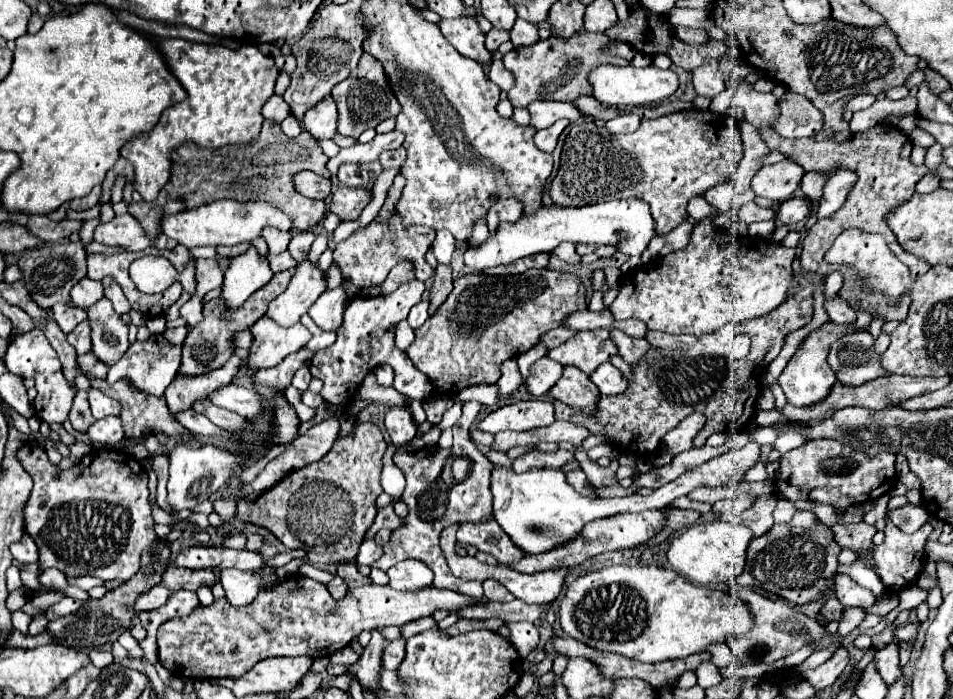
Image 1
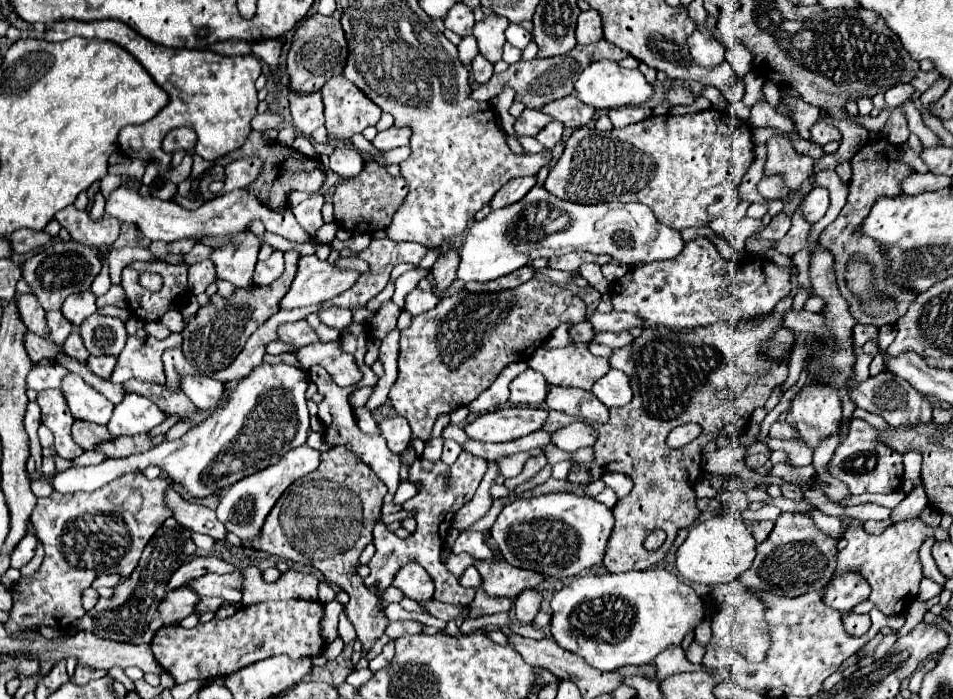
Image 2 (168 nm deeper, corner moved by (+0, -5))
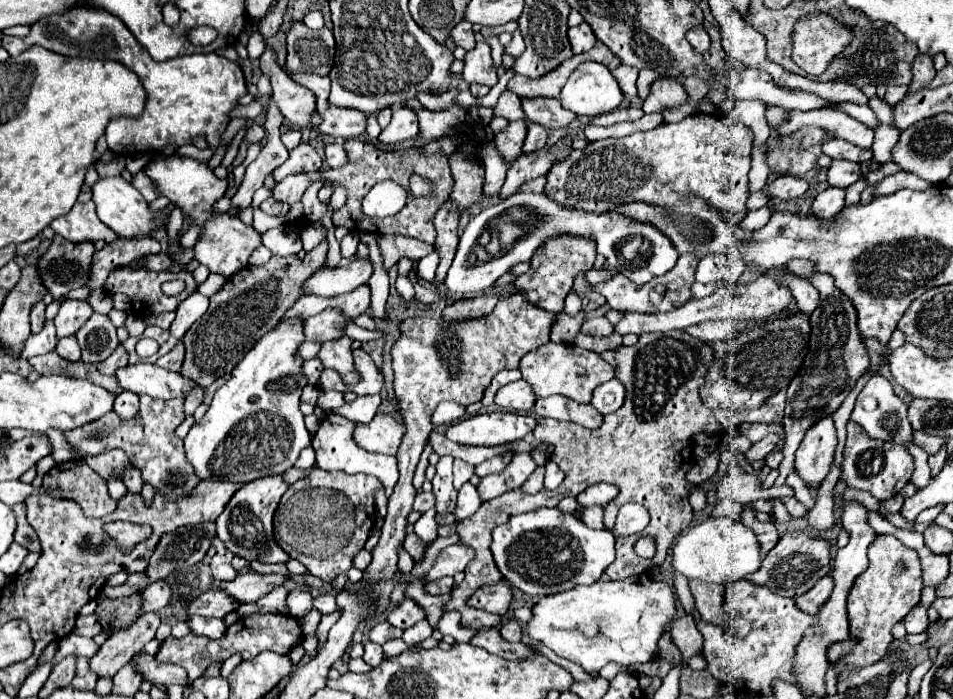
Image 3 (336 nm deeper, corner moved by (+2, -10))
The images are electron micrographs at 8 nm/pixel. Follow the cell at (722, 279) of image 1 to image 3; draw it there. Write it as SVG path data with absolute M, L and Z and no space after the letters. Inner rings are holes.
M681 255L677 265L667 271L661 277L653 277L645 285L637 285L631 279L625 279L625 275L613 275L605 283L597 283L593 289L603 293L607 299L607 305L611 309L617 309L621 313L657 313L657 311L673 311L673 307L681 307L681 303L687 303L691 297L691 285L695 283L695 269L699 265L699 259L693 259L693 255Z

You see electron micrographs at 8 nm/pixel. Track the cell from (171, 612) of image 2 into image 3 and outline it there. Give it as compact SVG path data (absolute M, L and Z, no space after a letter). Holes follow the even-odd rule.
M205 591L201 595L197 595L195 599L191 599L187 603L187 615L201 615L201 617L219 617L223 619L227 613L235 611L239 605L237 601L233 601L229 595L225 595L223 591Z

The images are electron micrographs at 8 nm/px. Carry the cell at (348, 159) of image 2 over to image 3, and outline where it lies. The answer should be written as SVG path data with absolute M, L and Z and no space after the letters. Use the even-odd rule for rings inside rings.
M331 143L325 147L325 157L331 169L339 169L347 163L347 151L341 143Z

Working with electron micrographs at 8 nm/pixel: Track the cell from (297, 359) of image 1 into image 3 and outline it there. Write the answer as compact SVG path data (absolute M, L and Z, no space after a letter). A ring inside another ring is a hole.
M341 337L341 339L335 339L335 341L323 343L317 357L321 359L323 367L337 371L345 383L349 383L349 385L357 383L359 375L357 375L357 369L353 367L351 339L349 337Z

